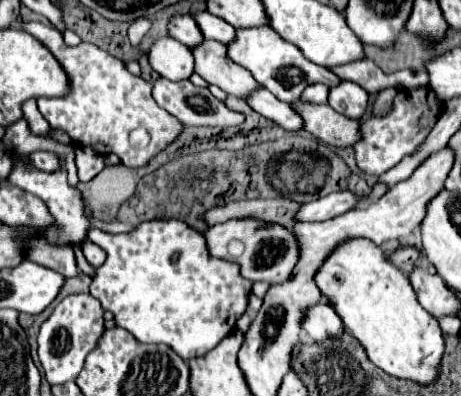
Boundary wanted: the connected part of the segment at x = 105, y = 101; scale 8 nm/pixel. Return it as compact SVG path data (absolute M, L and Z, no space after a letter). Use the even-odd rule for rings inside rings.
M28 22L22 24L22 28L44 42L72 76L72 94L68 94L68 98L40 98L38 110L54 130L66 132L76 146L88 146L100 156L112 152L124 166L142 168L178 140L184 124L156 104L152 98L152 82L130 74L120 58L114 58L90 42L66 46L58 30L40 22Z

